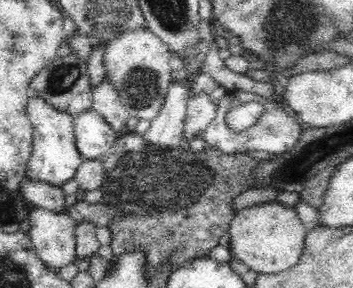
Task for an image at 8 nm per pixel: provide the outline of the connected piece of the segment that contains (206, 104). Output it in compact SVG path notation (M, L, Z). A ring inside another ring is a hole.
M204 92L191 94L187 101L183 137L191 141L197 133L204 132L214 119L216 111L217 105L212 102L210 94Z

